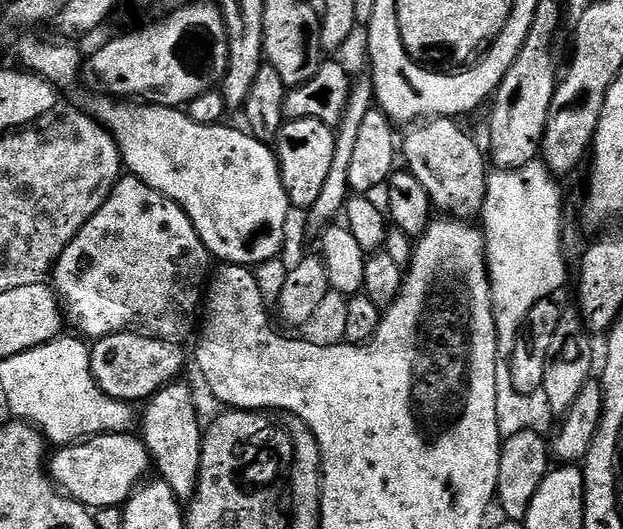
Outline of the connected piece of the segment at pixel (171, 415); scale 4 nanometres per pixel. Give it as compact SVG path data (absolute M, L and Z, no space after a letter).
M171 384L159 390L153 398L145 403L146 415L141 415L140 422L146 425L144 441L156 470L159 470L161 481L172 488L172 492L180 500L190 500L198 491L198 477L200 476L200 456L202 455L202 436L204 433L203 423L198 423L198 410L194 407L194 398L186 386Z

